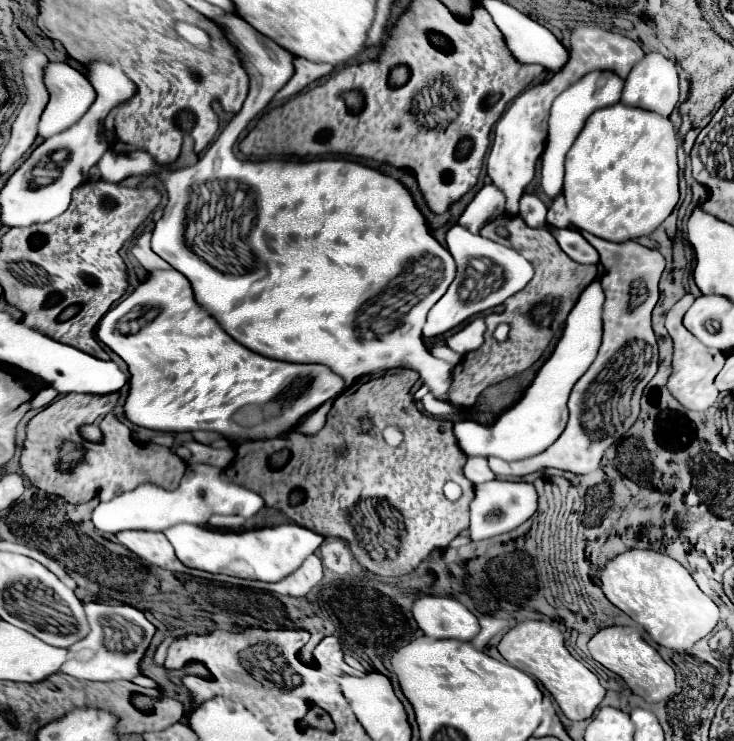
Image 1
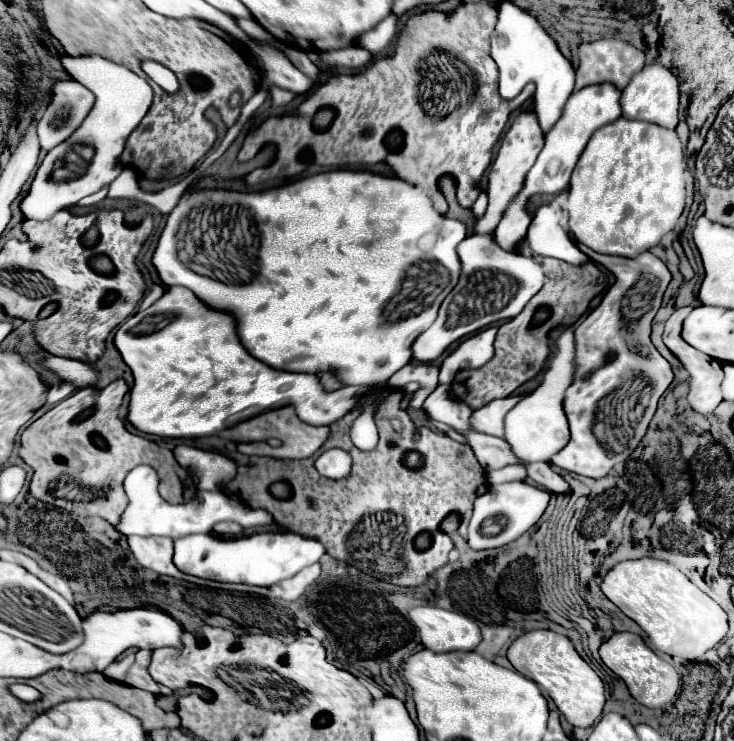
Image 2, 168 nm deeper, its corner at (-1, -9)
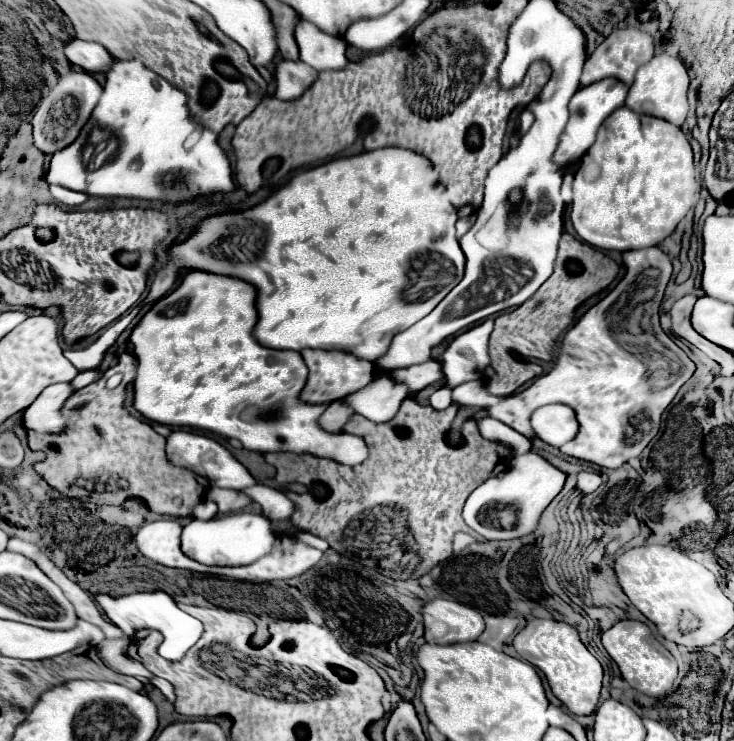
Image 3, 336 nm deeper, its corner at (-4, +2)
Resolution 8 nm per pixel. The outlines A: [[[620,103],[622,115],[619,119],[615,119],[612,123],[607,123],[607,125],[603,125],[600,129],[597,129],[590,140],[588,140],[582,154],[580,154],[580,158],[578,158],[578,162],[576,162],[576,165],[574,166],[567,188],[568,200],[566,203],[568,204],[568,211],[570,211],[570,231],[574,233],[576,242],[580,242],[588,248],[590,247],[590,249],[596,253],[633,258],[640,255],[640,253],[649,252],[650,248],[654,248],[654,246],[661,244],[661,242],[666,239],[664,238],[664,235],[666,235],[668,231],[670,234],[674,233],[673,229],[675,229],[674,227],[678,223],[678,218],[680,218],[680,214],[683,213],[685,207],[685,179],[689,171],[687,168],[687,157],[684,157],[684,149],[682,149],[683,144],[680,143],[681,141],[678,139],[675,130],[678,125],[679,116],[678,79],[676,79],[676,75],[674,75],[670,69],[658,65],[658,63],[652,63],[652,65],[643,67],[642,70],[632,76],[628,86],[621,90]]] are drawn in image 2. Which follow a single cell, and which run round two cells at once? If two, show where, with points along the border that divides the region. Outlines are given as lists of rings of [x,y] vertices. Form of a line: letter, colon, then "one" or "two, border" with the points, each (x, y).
A: two, border (620, 116), (629, 119), (646, 120), (674, 130)

